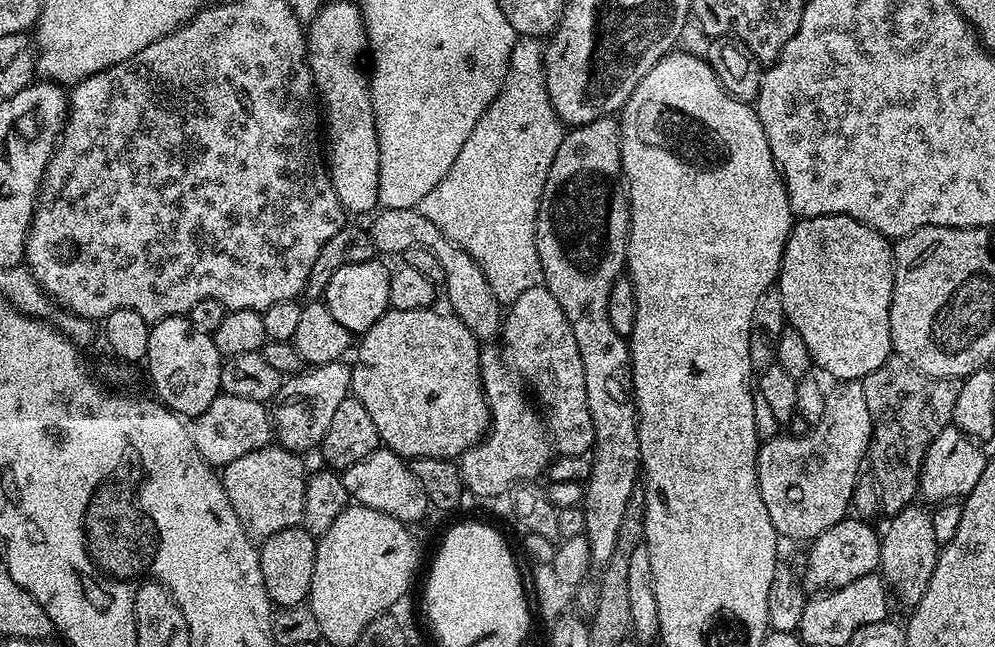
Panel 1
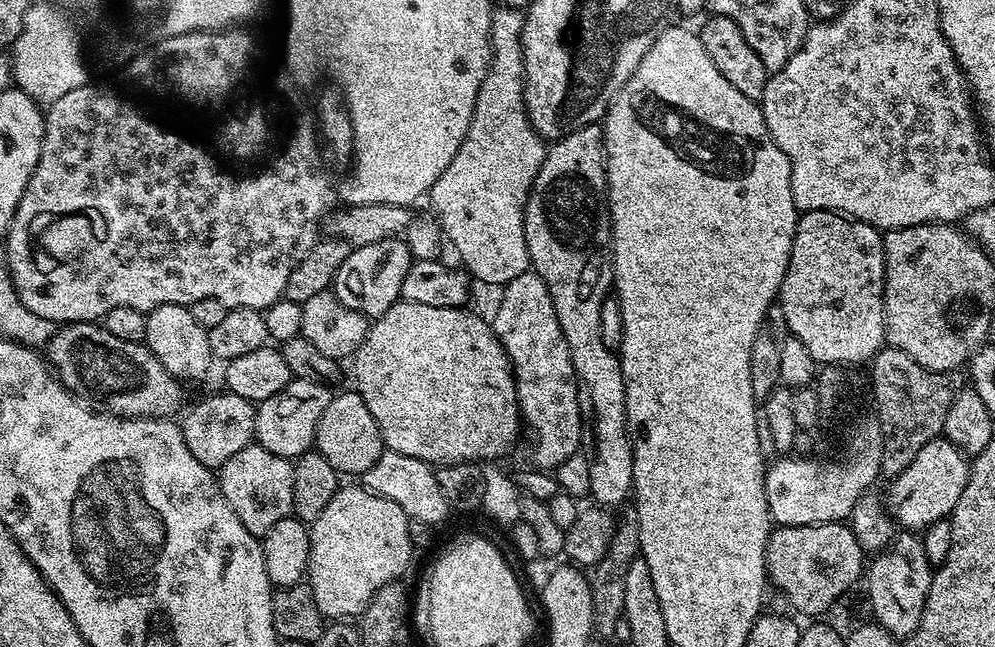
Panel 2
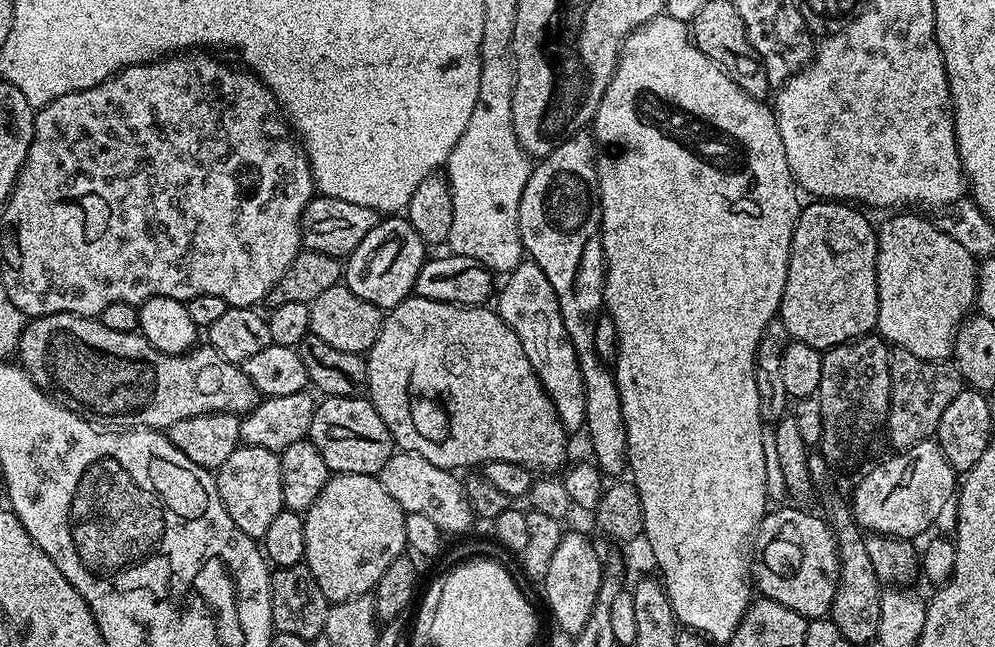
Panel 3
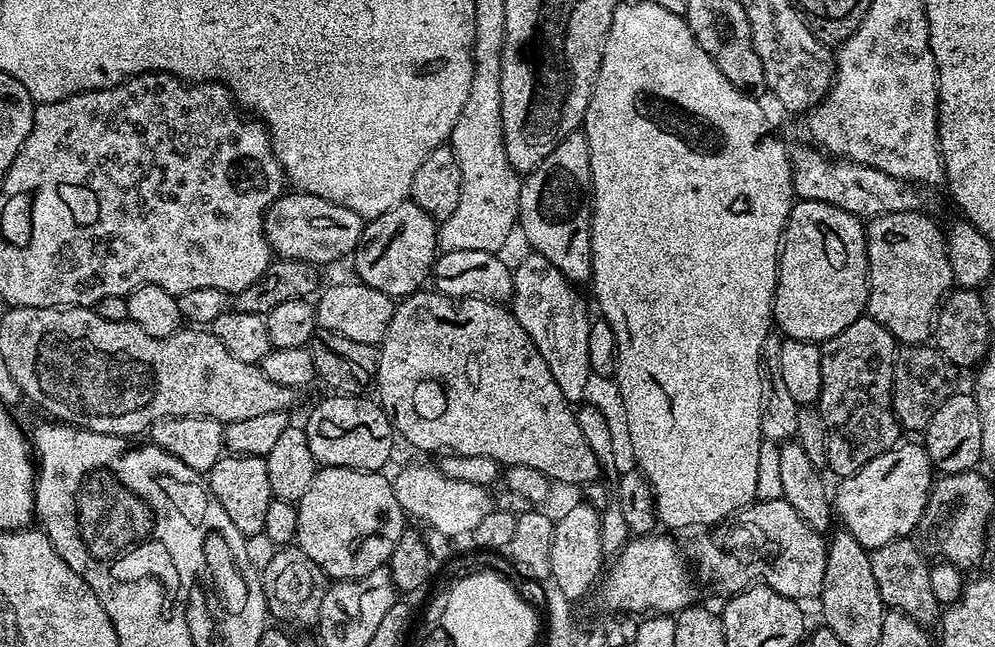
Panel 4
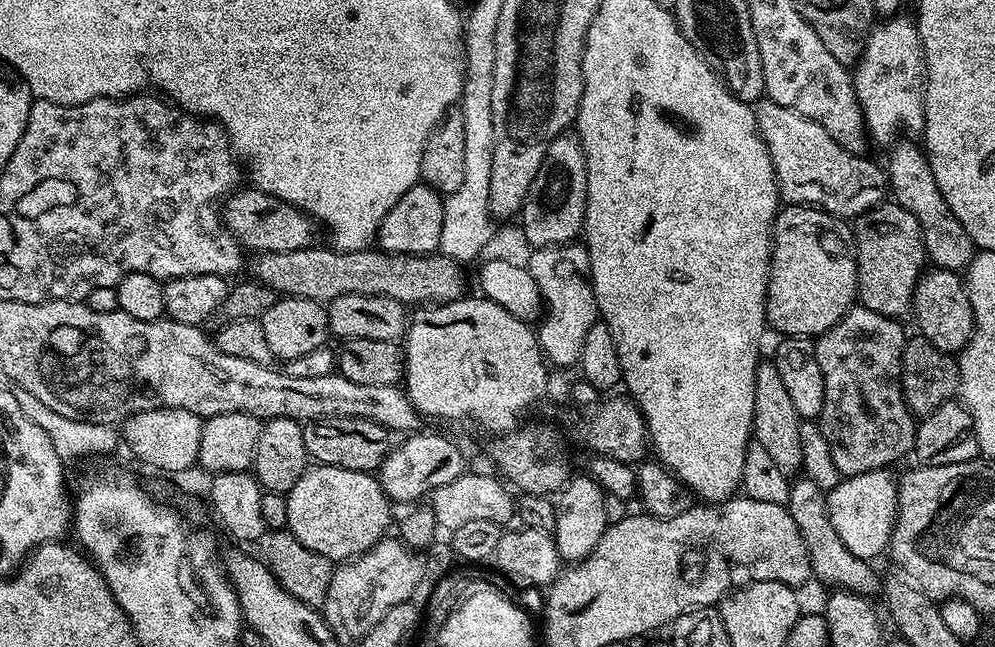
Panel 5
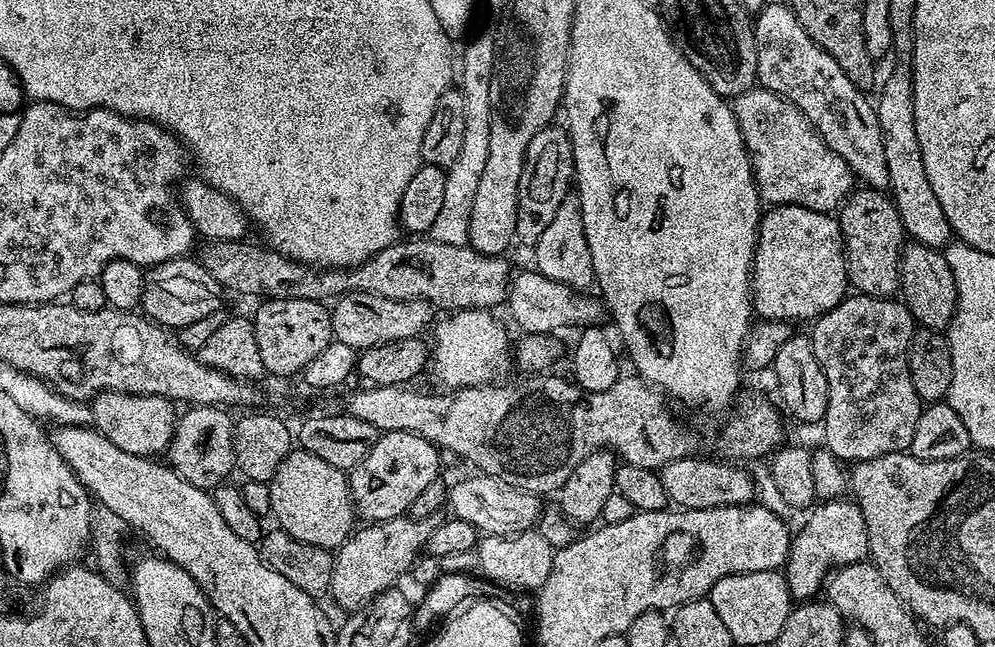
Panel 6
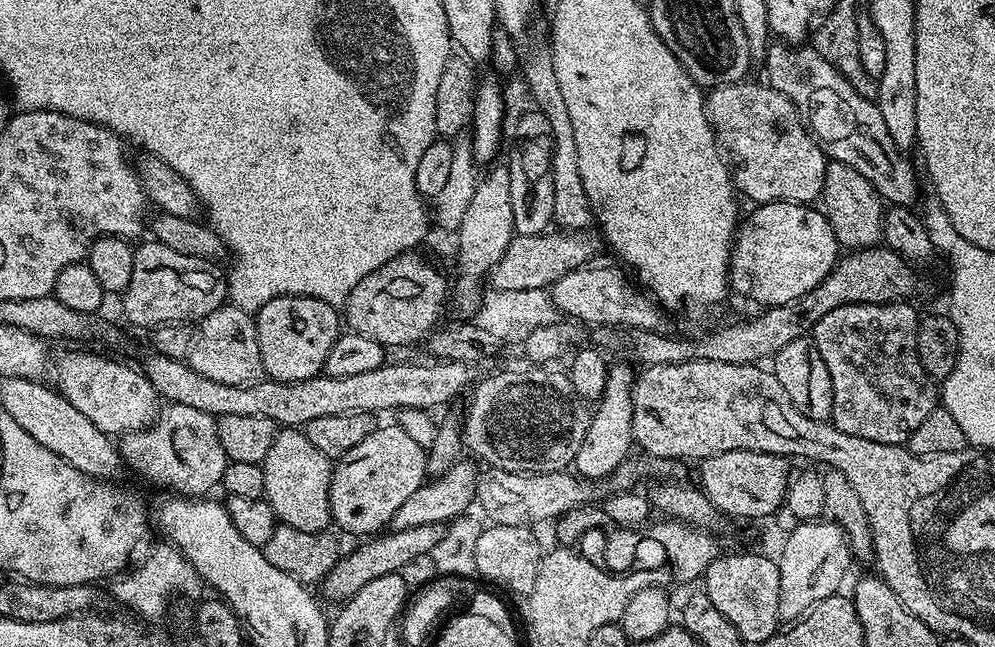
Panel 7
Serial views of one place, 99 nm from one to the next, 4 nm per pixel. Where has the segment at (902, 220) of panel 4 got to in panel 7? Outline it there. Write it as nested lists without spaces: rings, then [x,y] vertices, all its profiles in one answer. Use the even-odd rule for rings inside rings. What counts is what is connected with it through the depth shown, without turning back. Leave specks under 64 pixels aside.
[[[837,160],[828,163],[822,193],[822,208],[841,249],[877,247],[884,235],[885,207],[885,201],[874,190],[874,186],[870,186],[870,182],[866,182],[866,178],[862,178],[862,174],[854,170],[854,166],[846,166]]]

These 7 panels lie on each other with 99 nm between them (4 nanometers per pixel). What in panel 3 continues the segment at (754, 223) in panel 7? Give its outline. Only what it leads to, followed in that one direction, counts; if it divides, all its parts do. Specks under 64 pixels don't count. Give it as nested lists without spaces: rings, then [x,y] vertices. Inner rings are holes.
[[[808,202],[801,207],[800,216],[794,226],[792,235],[792,253],[788,263],[786,274],[786,290],[782,294],[778,318],[786,326],[789,337],[798,342],[806,342],[806,346],[814,346],[821,350],[827,350],[845,344],[851,340],[857,340],[859,336],[867,336],[875,329],[878,318],[878,282],[876,281],[876,234],[877,229],[863,216],[865,213],[859,207],[848,202]]]

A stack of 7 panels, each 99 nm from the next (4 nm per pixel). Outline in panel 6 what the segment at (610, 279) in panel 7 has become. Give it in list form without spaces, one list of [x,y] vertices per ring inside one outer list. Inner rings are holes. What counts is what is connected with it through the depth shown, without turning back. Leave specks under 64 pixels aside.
[[[529,270],[529,272],[517,271],[513,275],[508,286],[508,298],[506,308],[512,311],[512,316],[516,319],[516,324],[521,329],[521,333],[559,333],[559,328],[572,328],[575,324],[579,326],[592,326],[597,323],[596,320],[601,315],[605,315],[606,308],[603,303],[595,295],[587,296],[589,293],[584,290],[571,288],[568,284],[562,282],[554,282],[550,278],[546,278],[542,273]]]

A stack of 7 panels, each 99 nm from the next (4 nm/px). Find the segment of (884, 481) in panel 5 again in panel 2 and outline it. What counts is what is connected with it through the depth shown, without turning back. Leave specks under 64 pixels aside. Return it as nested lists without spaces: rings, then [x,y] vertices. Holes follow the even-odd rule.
[[[937,438],[926,442],[926,446],[918,450],[918,458],[914,458],[914,462],[910,462],[910,466],[891,481],[892,489],[888,496],[886,492],[897,525],[904,530],[923,530],[934,522],[949,519],[954,506],[958,506],[958,498],[962,498],[962,490],[966,490],[969,467],[965,453],[949,440]]]

